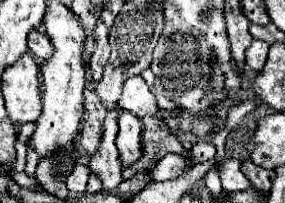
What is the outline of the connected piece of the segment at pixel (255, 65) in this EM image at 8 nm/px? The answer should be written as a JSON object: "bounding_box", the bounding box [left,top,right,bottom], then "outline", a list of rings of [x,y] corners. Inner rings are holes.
{"bounding_box":[246,41,268,71],"outline":[[[252,41],[252,45],[246,49],[246,65],[252,71],[260,71],[268,57],[268,43],[266,41]]]}

